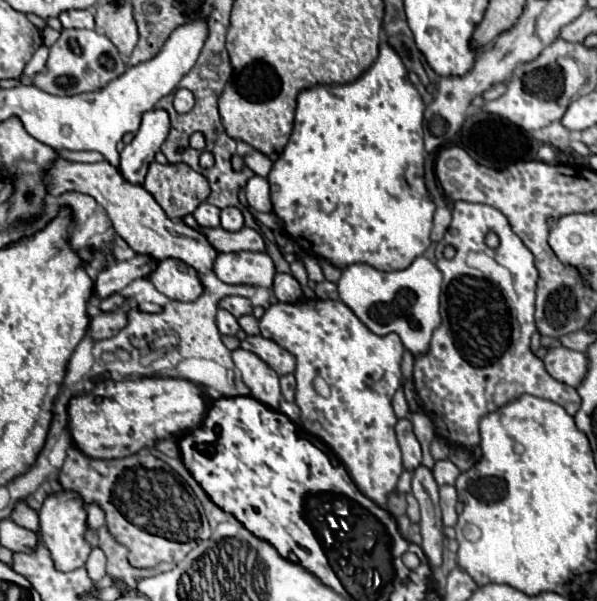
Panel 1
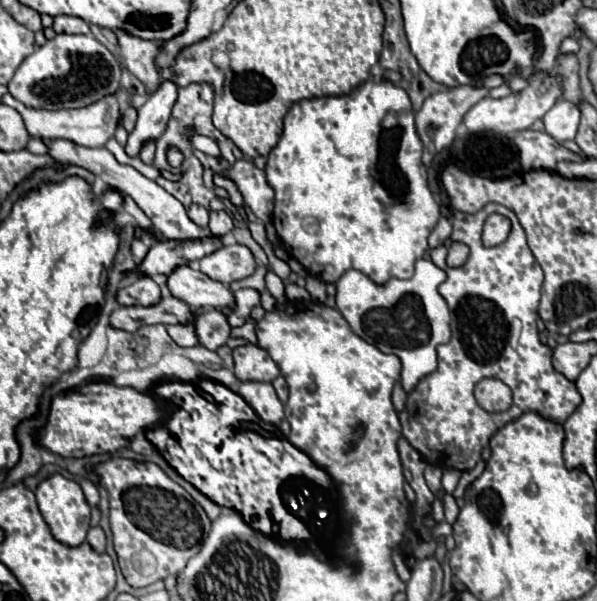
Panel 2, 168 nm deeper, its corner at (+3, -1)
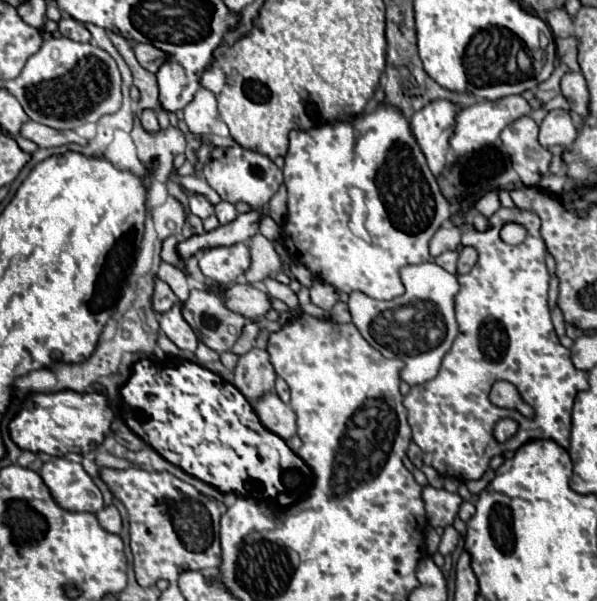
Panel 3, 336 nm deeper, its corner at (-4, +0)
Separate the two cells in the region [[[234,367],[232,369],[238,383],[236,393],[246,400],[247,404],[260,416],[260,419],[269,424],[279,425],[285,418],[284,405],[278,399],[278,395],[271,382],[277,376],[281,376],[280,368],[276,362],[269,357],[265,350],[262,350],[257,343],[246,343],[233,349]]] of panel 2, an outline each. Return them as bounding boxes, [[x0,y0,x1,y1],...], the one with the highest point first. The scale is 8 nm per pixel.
[[233,343,281,382],[236,381,285,425]]

